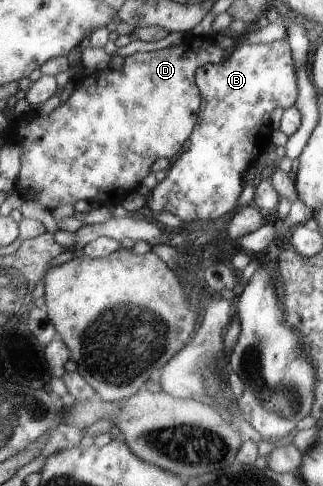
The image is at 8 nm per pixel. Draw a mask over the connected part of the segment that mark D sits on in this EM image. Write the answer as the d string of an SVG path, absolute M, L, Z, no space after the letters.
M193 33L186 35L183 41L177 46L169 46L164 49L154 50L149 52L137 52L131 56L124 58L124 64L121 70L115 70L109 68L103 70L103 72L95 72L95 74L84 73L80 78L80 81L71 95L71 97L55 109L51 116L47 118L33 118L33 120L27 120L27 124L21 124L21 134L25 130L25 136L23 136L23 160L22 170L20 178L18 179L18 186L25 200L33 200L42 204L47 210L53 211L65 204L77 204L81 200L87 200L91 204L109 205L112 207L117 206L121 203L123 198L126 198L129 190L134 190L141 184L141 180L149 174L149 166L157 160L157 158L163 158L166 156L168 159L173 161L173 156L177 156L183 148L183 144L187 142L187 138L192 136L191 132L196 128L199 120L199 112L201 105L203 104L203 95L200 92L199 84L196 82L196 72L201 66L207 64L219 64L223 62L223 50L215 48L209 40L209 36L196 36Z

